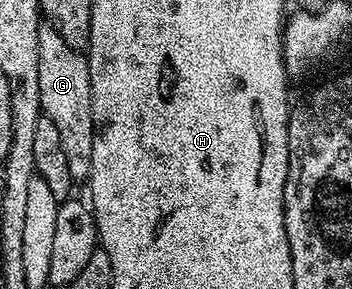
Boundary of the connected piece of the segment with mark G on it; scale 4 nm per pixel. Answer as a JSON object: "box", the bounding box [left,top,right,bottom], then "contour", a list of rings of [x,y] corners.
{"box":[38,26,94,182],"contour":[[[49,26],[39,30],[38,81],[42,115],[52,118],[64,145],[64,158],[68,161],[68,174],[75,182],[86,182],[92,170],[92,142],[94,141],[94,115],[90,97],[90,62],[79,49],[68,46],[60,34]]]}

